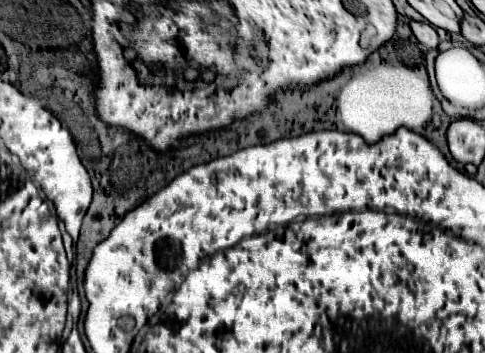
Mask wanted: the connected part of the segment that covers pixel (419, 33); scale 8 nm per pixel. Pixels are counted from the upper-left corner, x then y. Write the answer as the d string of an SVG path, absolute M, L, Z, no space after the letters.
M410 22L410 26L412 26L414 36L416 36L426 48L438 48L440 38L438 38L436 30L434 30L430 24L426 24L426 22Z

